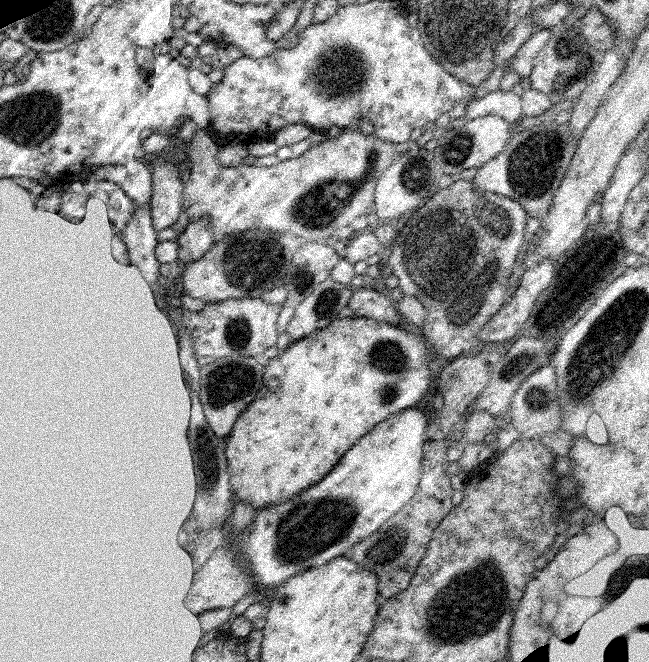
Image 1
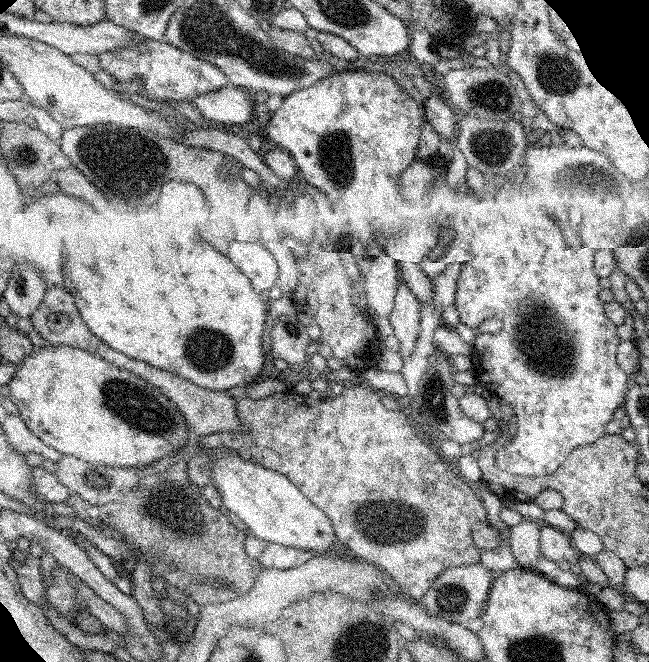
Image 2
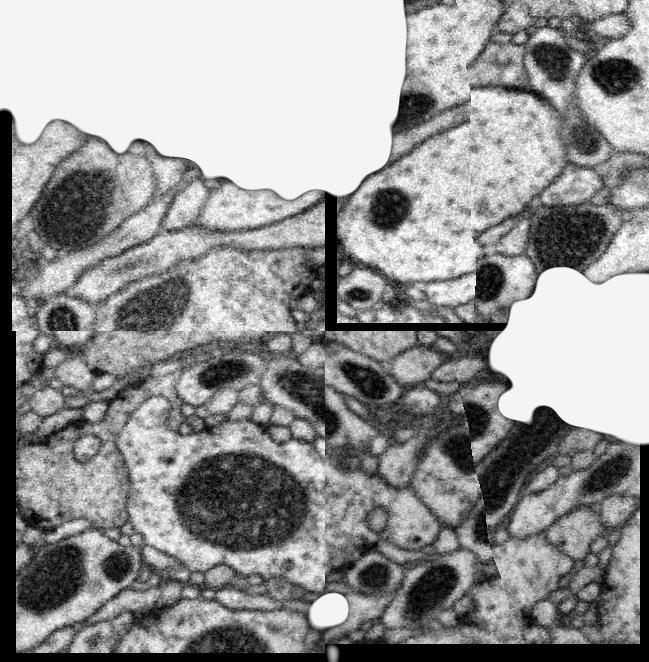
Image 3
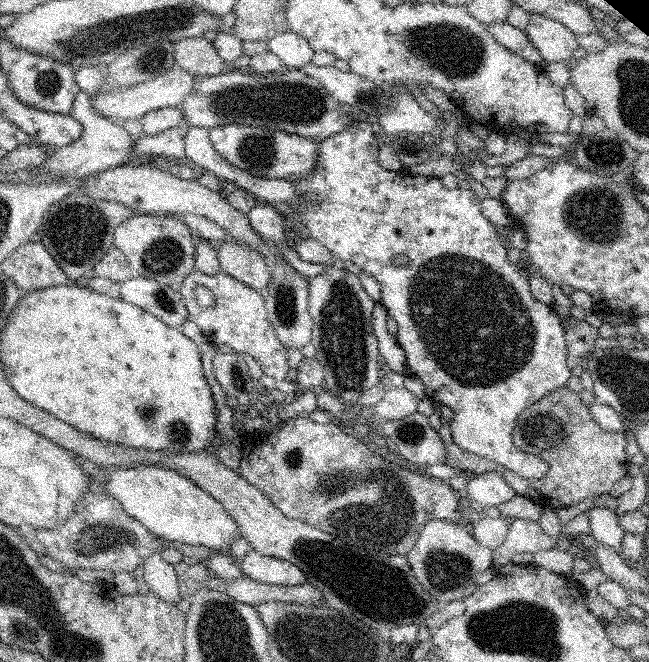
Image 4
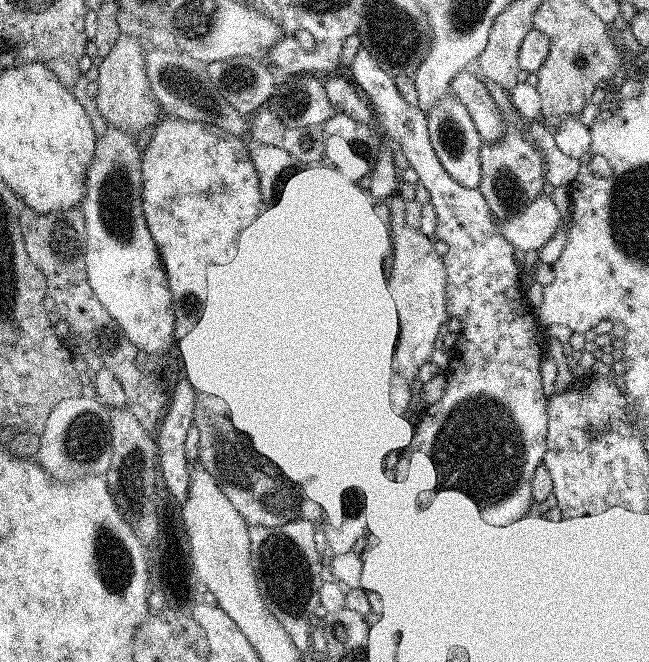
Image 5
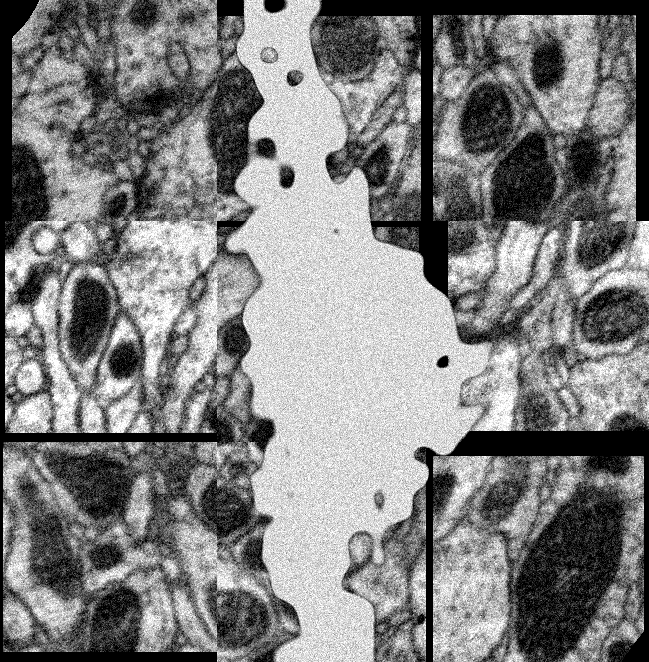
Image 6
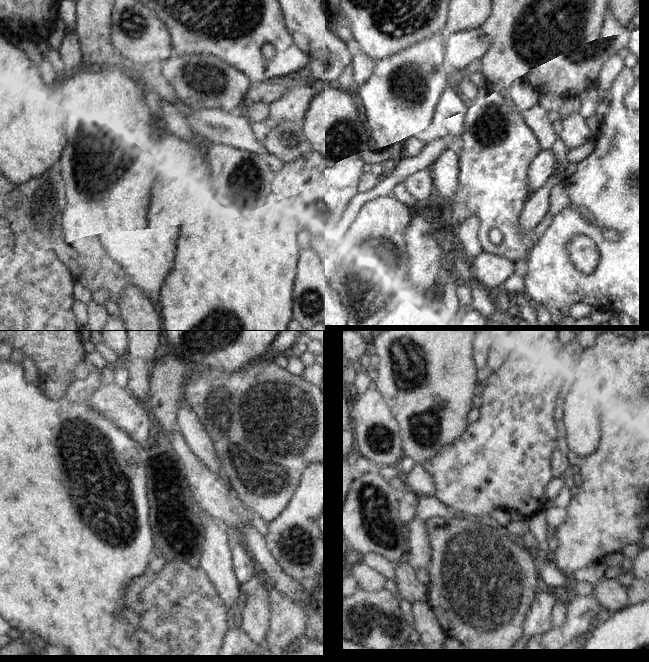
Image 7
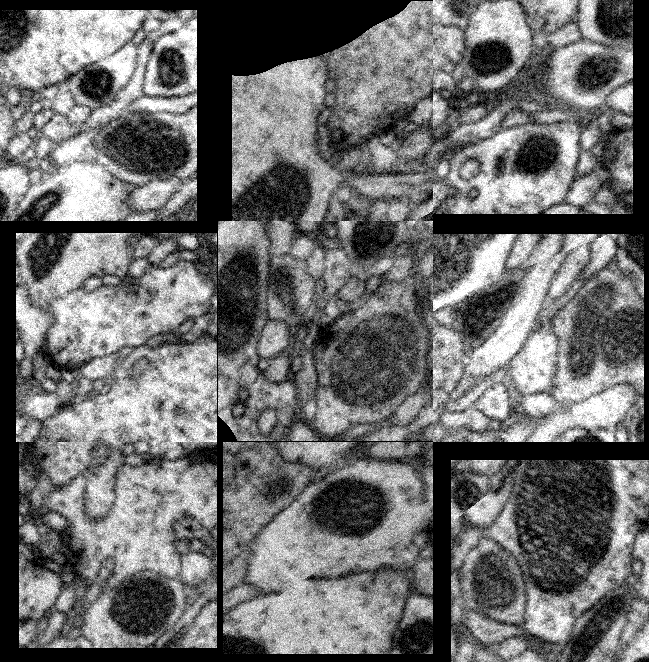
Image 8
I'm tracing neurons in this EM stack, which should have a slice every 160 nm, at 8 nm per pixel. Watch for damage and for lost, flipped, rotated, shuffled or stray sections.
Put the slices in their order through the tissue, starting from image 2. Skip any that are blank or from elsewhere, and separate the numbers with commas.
2, 3, 4, 6, 5, 1, 7, 8

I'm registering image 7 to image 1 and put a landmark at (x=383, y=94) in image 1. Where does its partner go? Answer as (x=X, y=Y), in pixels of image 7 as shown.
(x=468, y=462)

